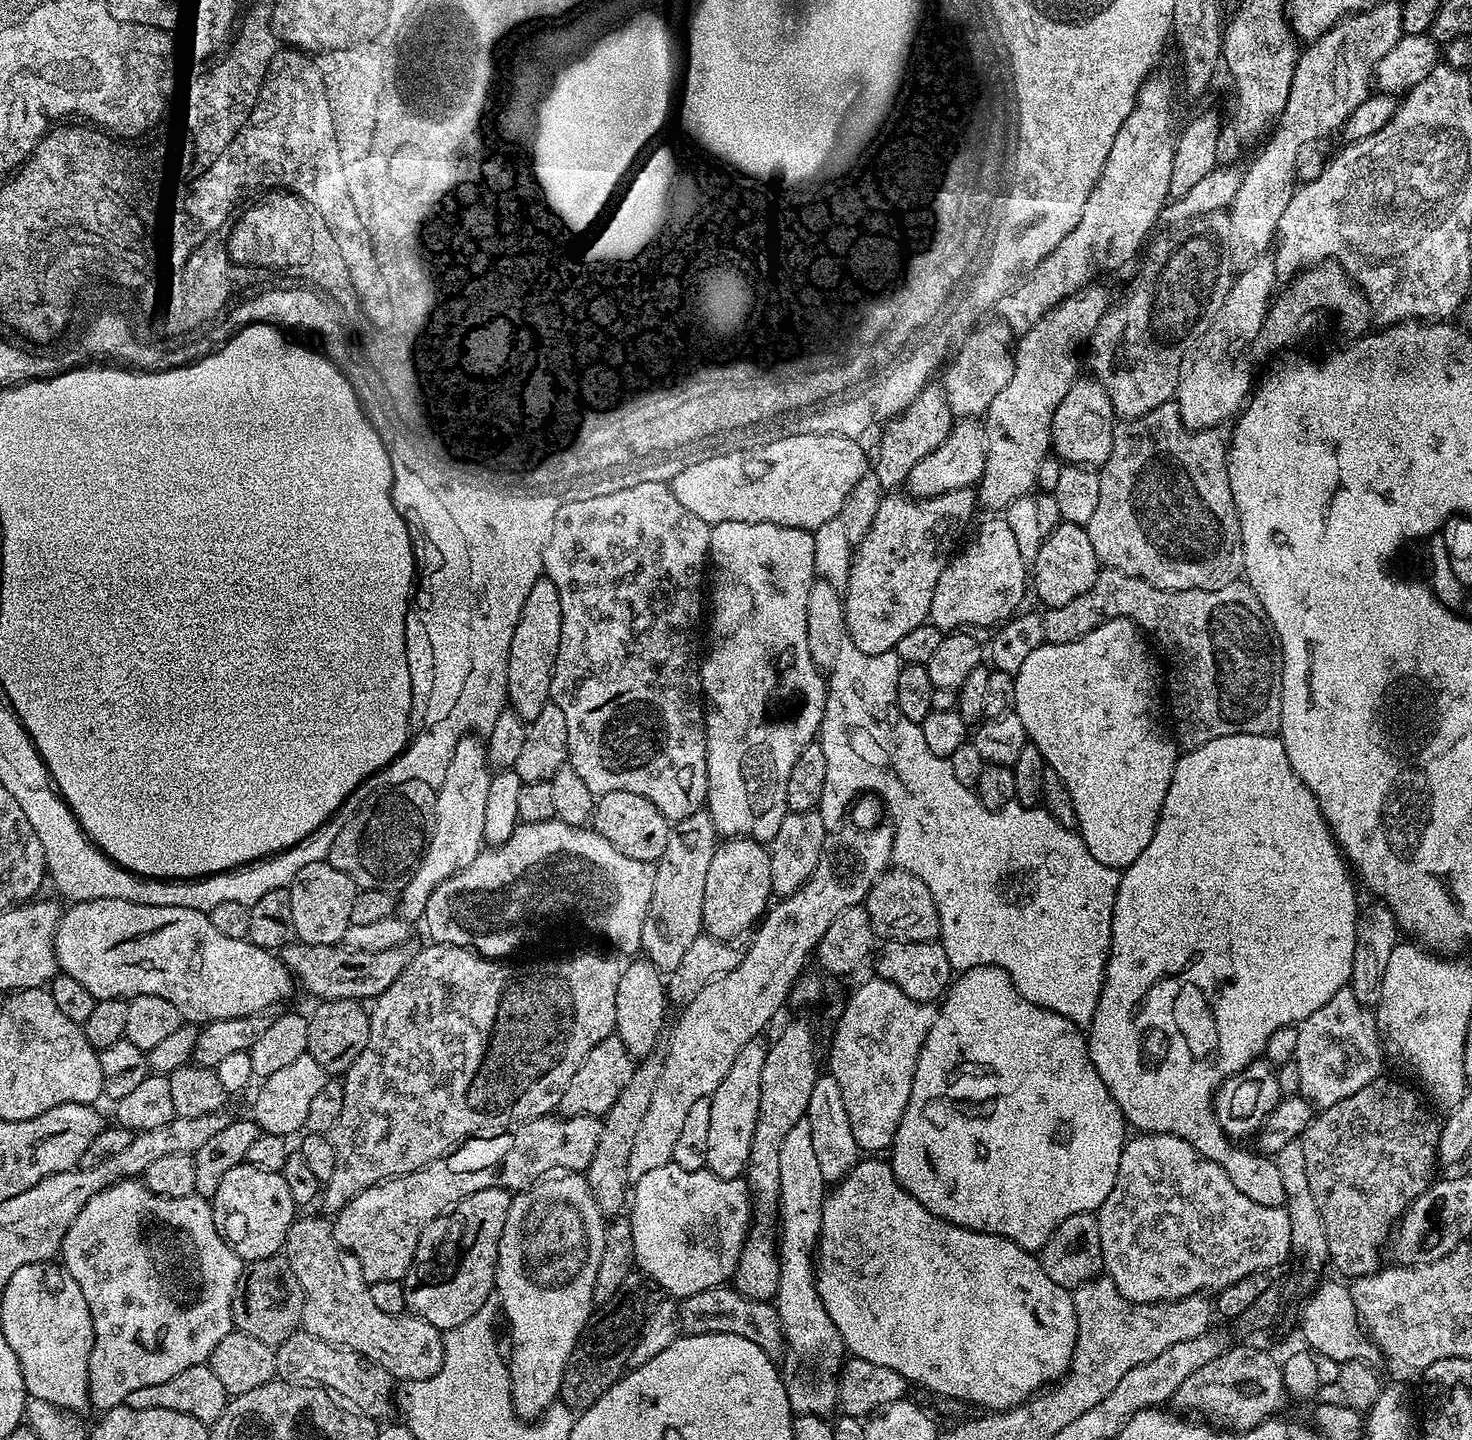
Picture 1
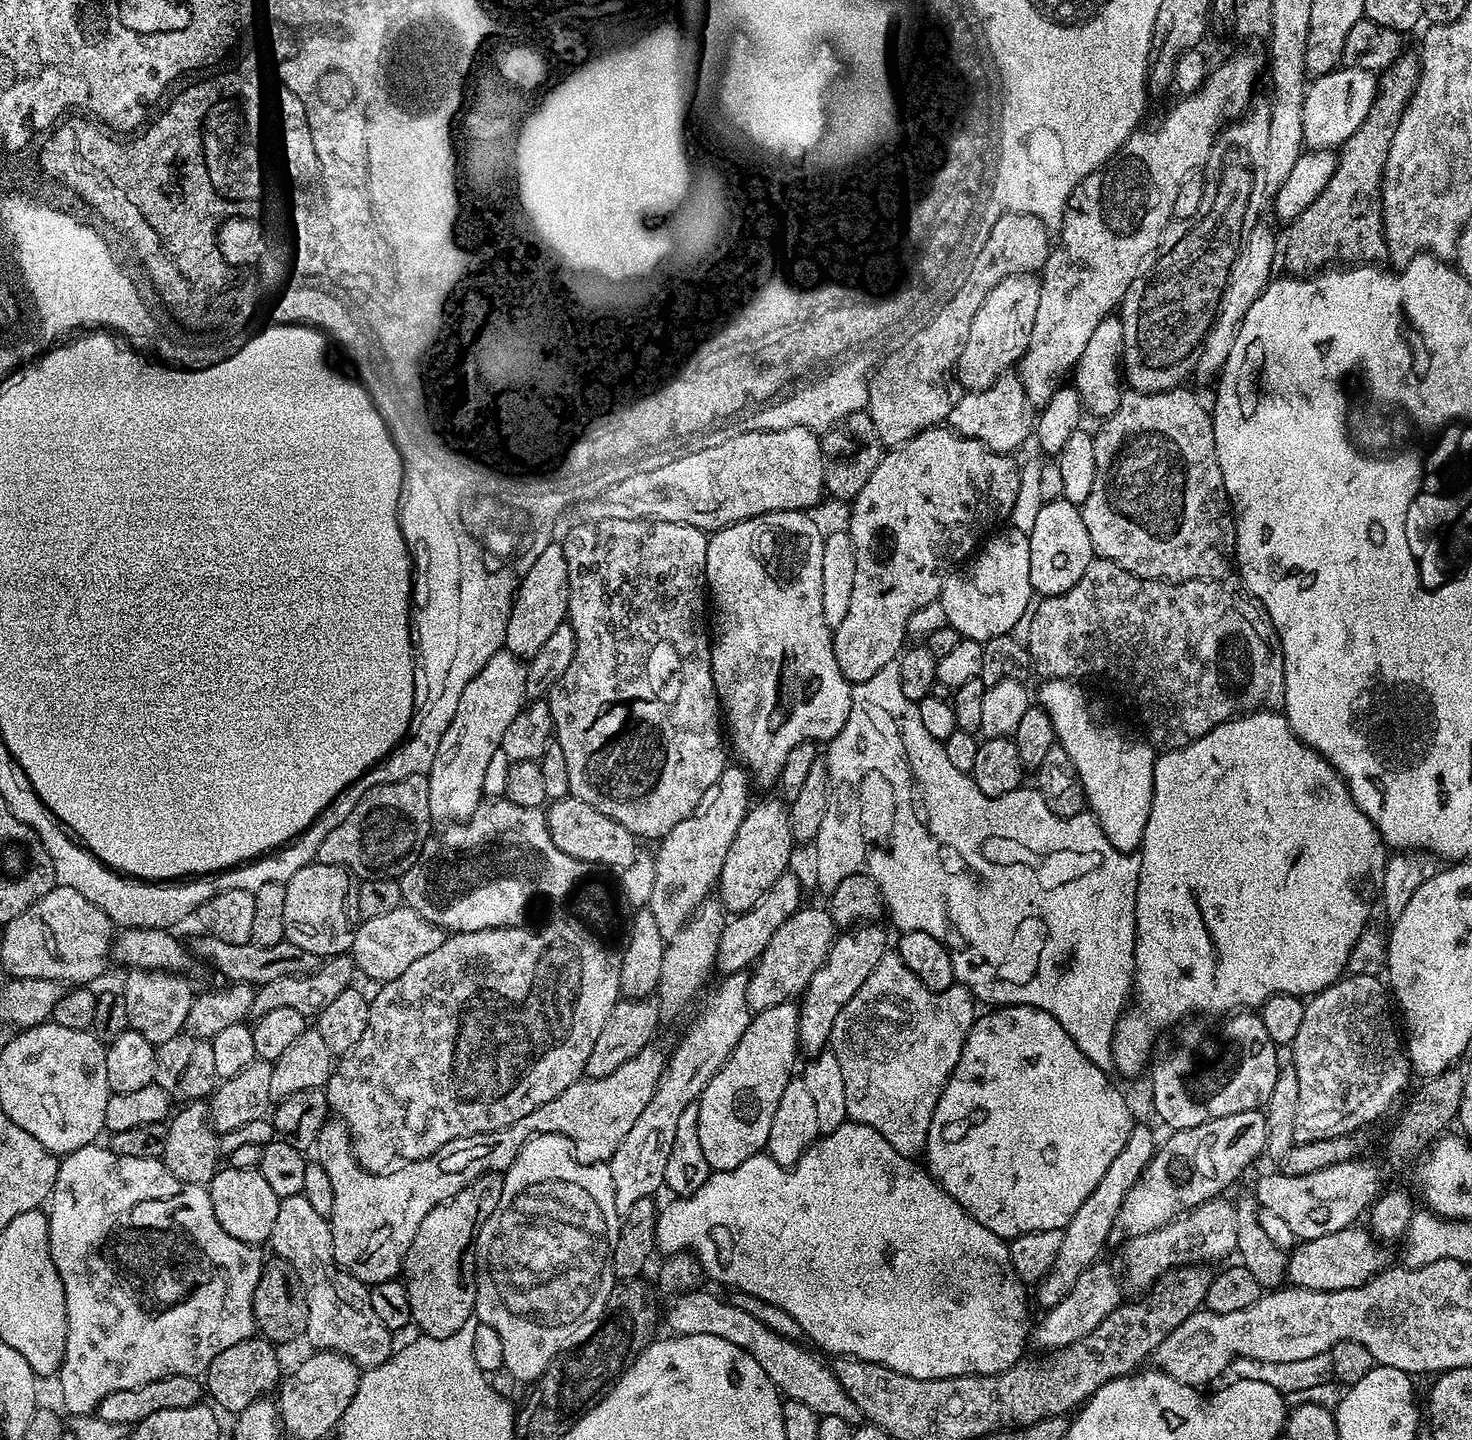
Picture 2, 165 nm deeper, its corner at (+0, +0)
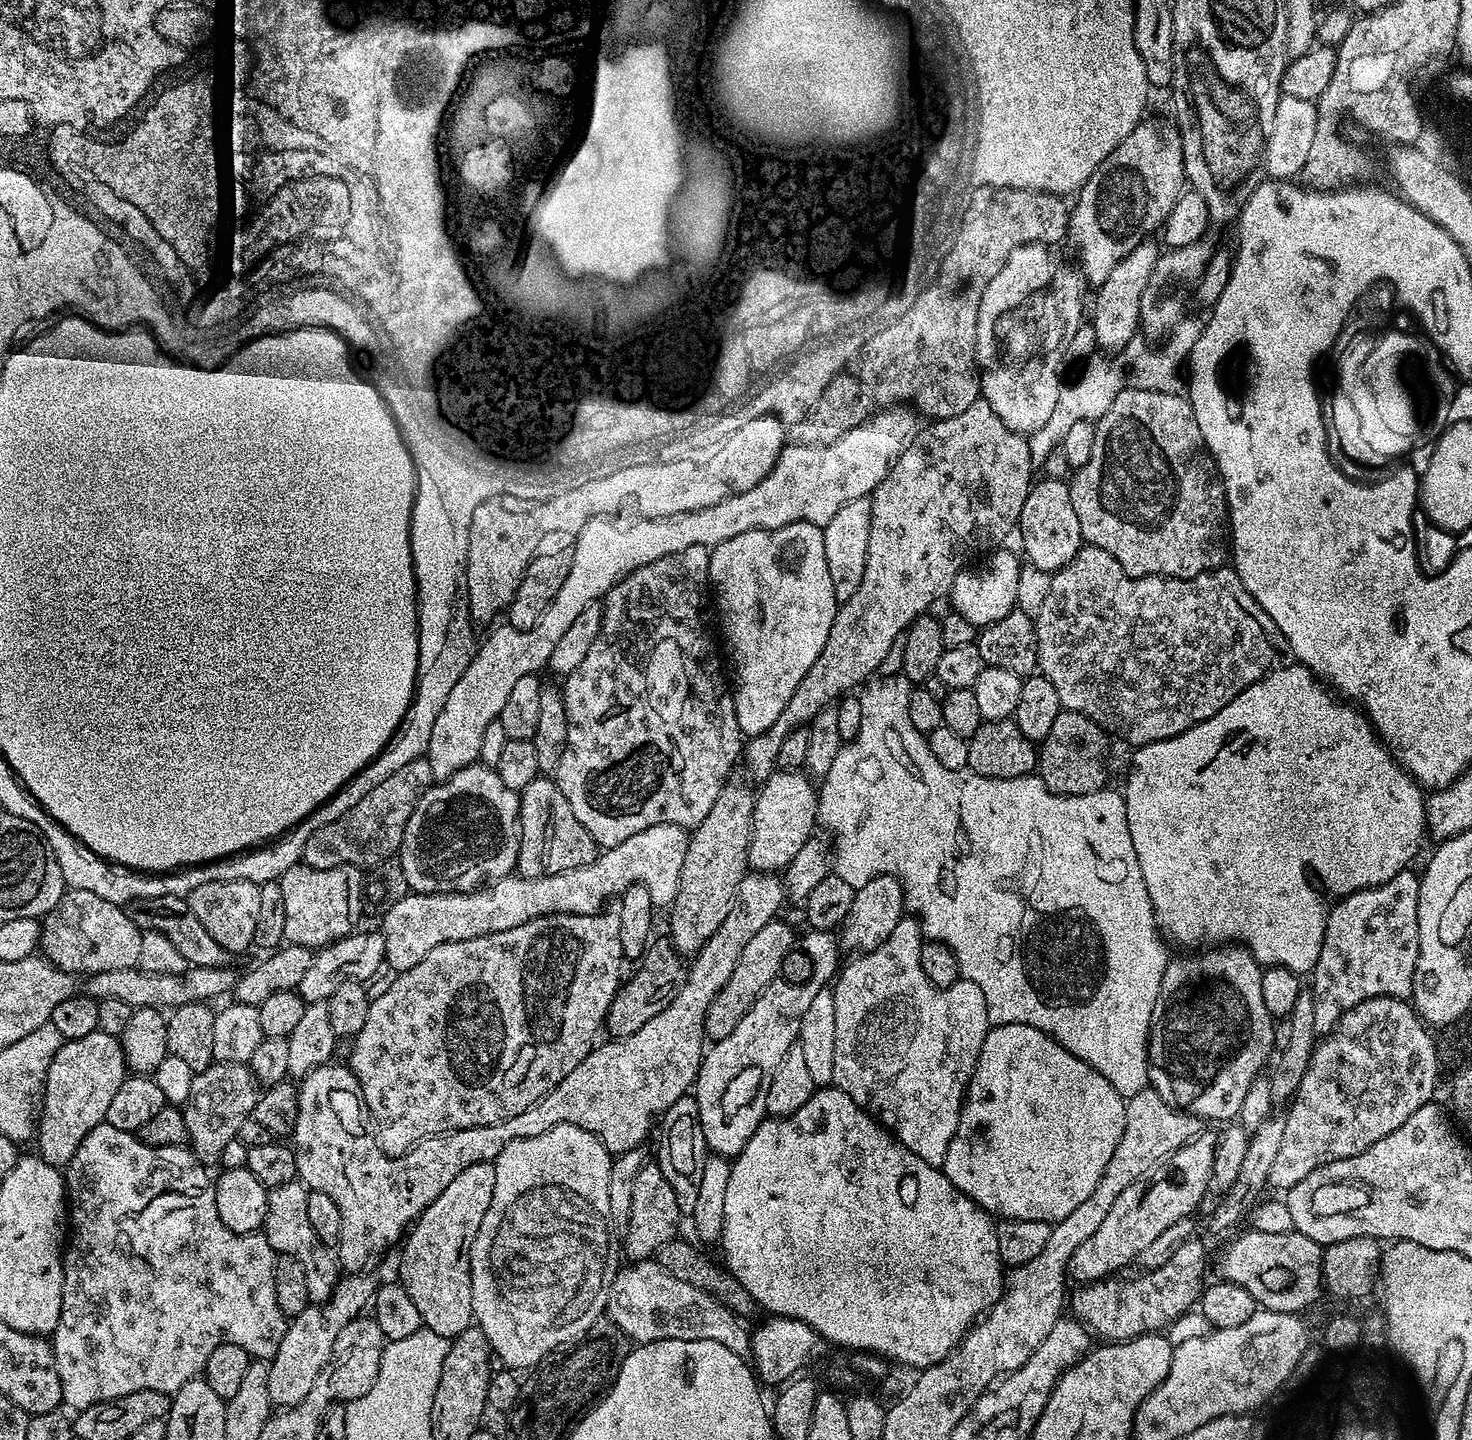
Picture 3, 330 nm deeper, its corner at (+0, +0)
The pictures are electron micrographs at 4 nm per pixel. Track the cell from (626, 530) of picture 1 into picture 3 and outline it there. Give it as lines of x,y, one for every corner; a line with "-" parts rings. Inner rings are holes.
705,545
686,546
684,550
678,550
664,558
658,558
642,566
635,568
628,575
624,576
613,588
604,595
604,617
602,618
602,626
598,630
598,638
594,638
594,642
587,652
586,658
582,658
582,663
575,670
568,673
562,680
562,691
564,694
564,705
566,706
566,718
568,719
568,741
566,742
566,750
562,754
562,762
558,762
554,773
556,784
562,790
562,794
566,794
566,802
570,802
570,810
574,810
574,818
578,818
578,822
582,822
582,826
586,826
586,830
596,839
597,845
601,849
613,848
622,842
626,842
626,838
631,838
634,834
638,834
641,830
646,830
650,826
658,826
659,824
677,824
685,830
696,828
702,822
702,818
706,818
706,814
710,814
710,809
714,807
714,802
718,802
718,794
724,791
725,784
728,783
733,775
732,767
738,764
742,756
742,733
738,726
738,714
736,713
736,697
733,689
724,681
724,672
720,669
720,652
716,649
716,640
712,637
712,628
708,625
708,608
710,612
710,581
708,578
708,557
709,549

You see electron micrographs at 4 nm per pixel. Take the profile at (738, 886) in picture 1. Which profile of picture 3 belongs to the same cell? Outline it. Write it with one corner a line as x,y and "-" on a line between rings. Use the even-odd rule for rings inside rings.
777,770
759,785
756,792
756,805
752,815
752,837
748,847
749,869
766,872
769,874
779,873
787,868
790,862
794,862
794,854
806,846
806,842
813,839
812,832
818,828
818,788
815,783
803,771
800,770

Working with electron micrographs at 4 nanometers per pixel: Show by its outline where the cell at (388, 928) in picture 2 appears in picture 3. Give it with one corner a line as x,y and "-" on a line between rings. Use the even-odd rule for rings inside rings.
659,824
650,826
640,833
626,838
613,848
603,849
594,862
586,866
578,866
574,870
562,870
558,874
542,876
539,874
513,874
504,876
495,882
489,882
471,892
412,892
404,896
394,906
383,913
384,941
386,954
384,959
387,967
393,968
393,973
399,974
410,970
410,966
418,966
434,946
442,946
446,942
458,942
485,936
491,932
514,930
514,926
522,926
539,916
550,916
558,912
568,912
571,916
595,916
605,907
607,900
615,901
625,890
635,884
646,886
650,890
650,898
657,909
667,909
678,894
678,886
682,878
682,862
686,862
689,833
677,824

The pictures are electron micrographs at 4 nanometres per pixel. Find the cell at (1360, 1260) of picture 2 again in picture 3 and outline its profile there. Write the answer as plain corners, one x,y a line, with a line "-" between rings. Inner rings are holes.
1247,1230
1237,1240
1229,1242
1218,1260
1219,1277
1250,1291
1259,1307
1265,1311
1301,1313
1318,1296
1322,1286
1321,1266
1324,1248
1306,1234
1290,1231
1286,1234
1262,1234

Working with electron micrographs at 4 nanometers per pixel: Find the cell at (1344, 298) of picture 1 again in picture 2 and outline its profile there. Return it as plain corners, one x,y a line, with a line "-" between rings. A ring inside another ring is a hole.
1401,54
1379,77
1370,114
1339,149
1336,168
1325,189
1284,228
1282,260
1284,256
1285,266
1292,271
1289,273
1312,274
1337,262
1372,266
1388,260
1384,228
1380,223
1380,175
1384,172
1390,138
1394,136
1419,74
1419,59
1415,55

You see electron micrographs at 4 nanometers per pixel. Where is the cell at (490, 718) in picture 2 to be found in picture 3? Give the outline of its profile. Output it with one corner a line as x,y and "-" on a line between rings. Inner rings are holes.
904,406
885,407
869,416
863,424
859,424
842,438
829,444
789,443
781,450
780,457
776,459
770,474
762,478
758,486
742,494
734,494
714,506
666,518
642,518
623,514
590,518
581,532
575,536
570,548
572,553
570,574
566,574
566,582
562,582
558,594
554,594
546,614
542,614
542,618
538,618
538,622
526,630
518,630
507,622
501,623
501,628
494,629
481,644
479,641
472,661
466,666
462,678
458,678
454,690
450,690
450,698
446,698
442,714
434,718
434,731
430,733
430,746
426,753
433,777
437,781
446,780
458,770
479,761
482,734
486,734
486,726
490,726
490,722
500,719
502,706
506,706
506,698
510,698
510,690
514,690
518,678
535,676
541,671
539,668
547,669
550,654
554,654
554,646
558,646
558,641
564,637
566,630
578,618
583,608
603,601
604,595
635,568
641,568
658,558
684,550
686,546
721,544
738,534
744,534
746,530
781,528
794,522
810,522
823,526
830,522
830,518
834,518
834,514
838,514
838,510
842,510
842,506
846,506
846,502
863,496
871,497
872,491
882,482
882,478
886,478
886,474
892,469
892,463
899,458
901,450
917,431
917,413
912,410
907,412
906,409
908,408

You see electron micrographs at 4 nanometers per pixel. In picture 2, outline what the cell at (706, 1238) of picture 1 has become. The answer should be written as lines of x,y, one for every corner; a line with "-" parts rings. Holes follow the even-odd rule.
846,1122
813,1141
793,1168
778,1166
778,1162
766,1154
751,1156
742,1162
740,1168
712,1172
700,1191
693,1196
672,1198
665,1208
663,1205
656,1213
656,1247
664,1254
690,1250
709,1281
717,1280
725,1284
728,1290
736,1289
757,1296
768,1304
786,1310
786,1314
798,1322
801,1333
805,1337
809,1336
817,1349
825,1348
833,1352
833,1357
884,1364
898,1374
923,1380
951,1376
997,1376
999,1372
1010,1370
1025,1355
1024,1343
1027,1345
1030,1340
1029,1289
1014,1270
1008,1244
999,1236
990,1234
982,1222
975,1220
963,1206
954,1202
954,1198
950,1198
950,1194
946,1194
946,1190
942,1190
940,1183
928,1173
927,1167
920,1165
919,1168
916,1163
913,1157
893,1152
878,1130
865,1124

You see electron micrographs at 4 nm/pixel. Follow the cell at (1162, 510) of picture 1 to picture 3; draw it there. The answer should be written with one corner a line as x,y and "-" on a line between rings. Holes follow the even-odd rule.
1127,388
1114,398
1114,406
1106,410
1101,420
1095,421
1095,426
1090,462
1075,469
1068,484
1084,544
1106,550
1131,576
1189,580
1221,567
1230,556
1228,498
1187,395

